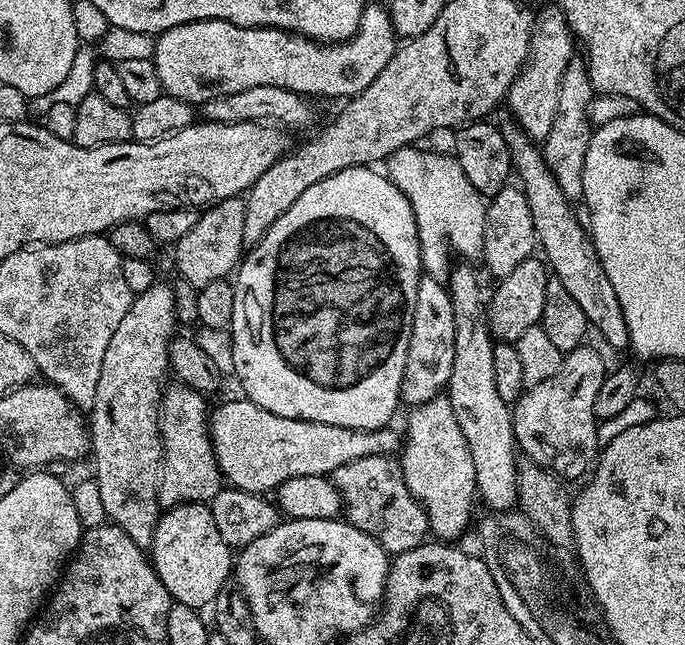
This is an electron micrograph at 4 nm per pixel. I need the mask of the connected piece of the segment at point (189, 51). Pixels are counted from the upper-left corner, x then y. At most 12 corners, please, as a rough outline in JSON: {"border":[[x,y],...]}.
{"border":[[369,3],[349,40],[194,20],[156,36],[193,106],[250,86],[357,96],[398,37]]}

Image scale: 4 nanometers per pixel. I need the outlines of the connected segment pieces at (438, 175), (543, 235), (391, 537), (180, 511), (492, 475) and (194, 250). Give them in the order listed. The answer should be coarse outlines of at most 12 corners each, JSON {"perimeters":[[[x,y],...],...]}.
{"perimeters":[[[400,148],[386,175],[412,204],[427,275],[483,253],[486,200],[451,155]],[[514,122],[500,128],[551,275],[612,348],[628,327],[585,221]],[[354,458],[330,479],[347,523],[385,552],[429,539],[399,459]],[[208,504],[161,511],[150,559],[173,601],[211,605],[234,572]],[[455,265],[446,395],[474,458],[479,499],[518,494],[512,408],[494,383],[480,280]],[[240,196],[200,212],[174,245],[193,289],[227,280],[246,252]]]}

